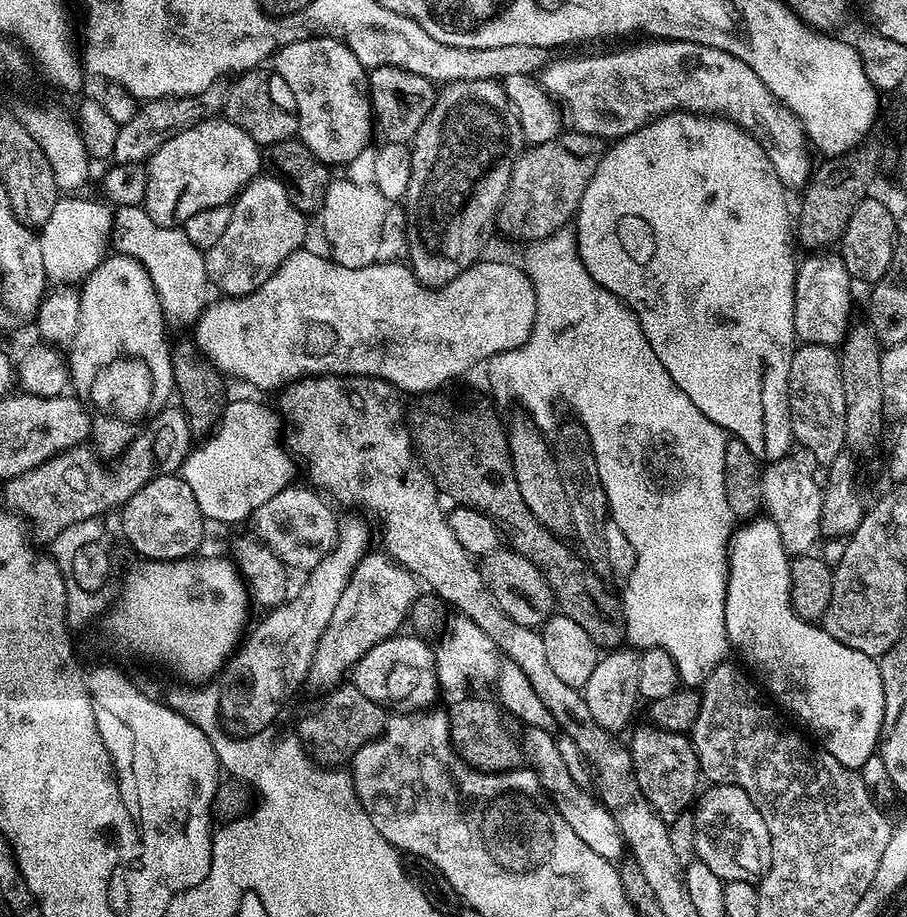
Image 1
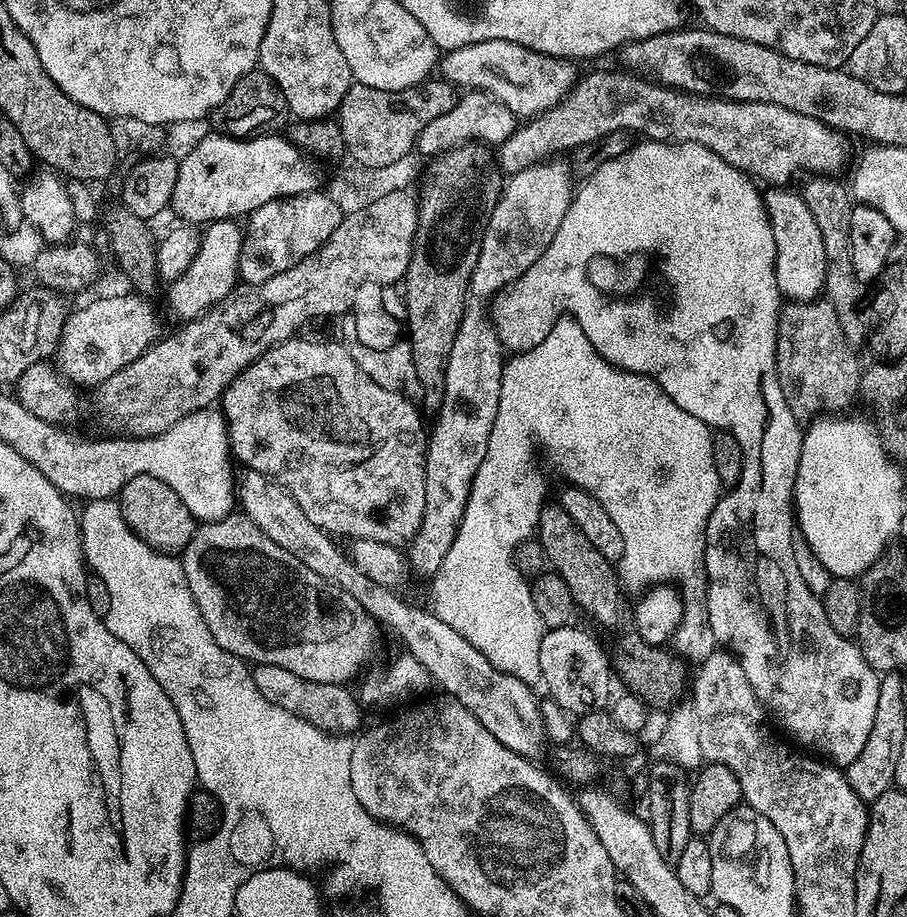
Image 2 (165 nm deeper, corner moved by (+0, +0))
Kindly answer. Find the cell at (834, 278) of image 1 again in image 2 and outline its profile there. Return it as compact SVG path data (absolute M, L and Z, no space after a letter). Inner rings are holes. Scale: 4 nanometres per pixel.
M772 186L763 193L764 209L768 212L776 243L776 281L785 301L814 300L824 292L826 250L810 206L806 206L799 191L792 190L788 186Z

